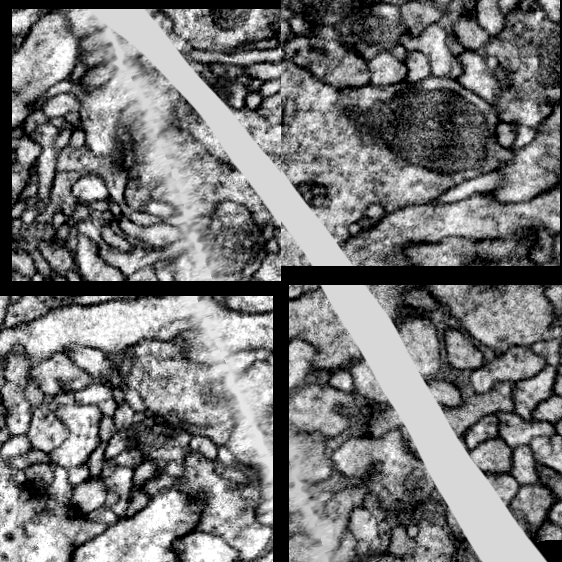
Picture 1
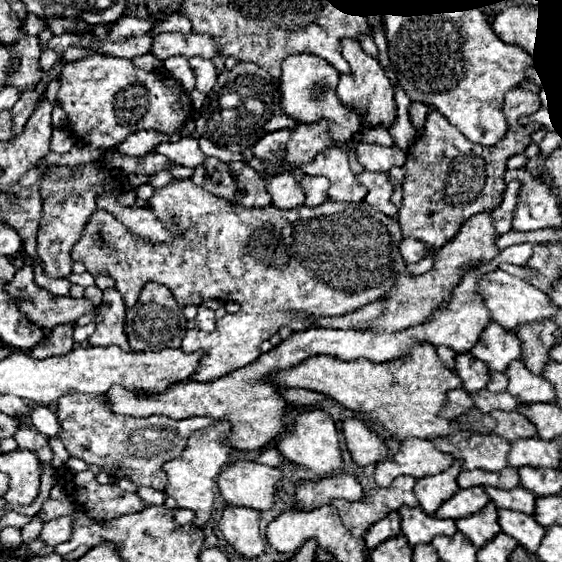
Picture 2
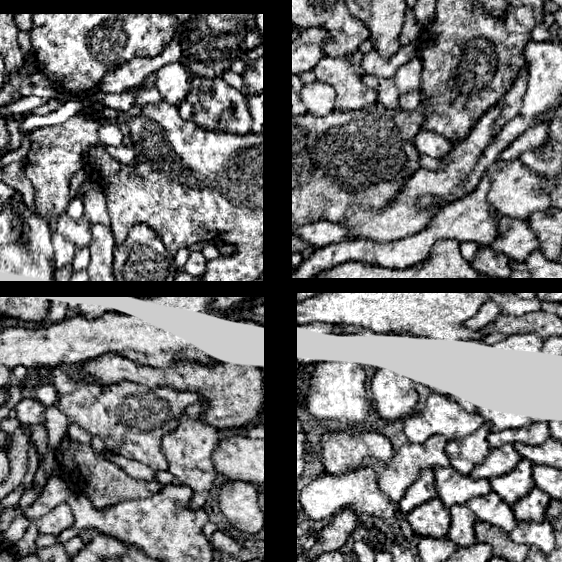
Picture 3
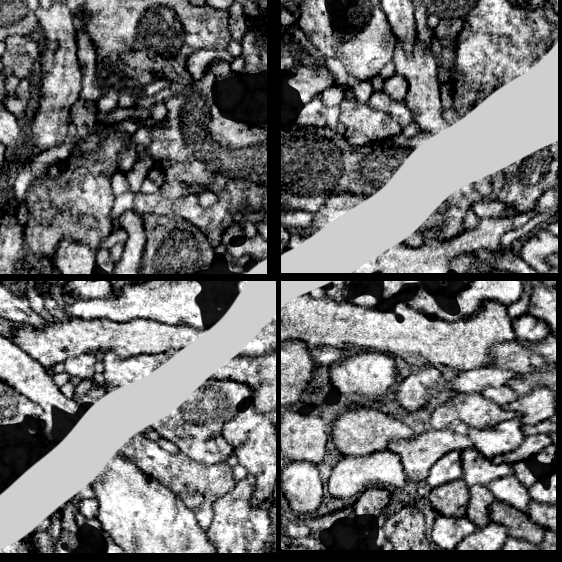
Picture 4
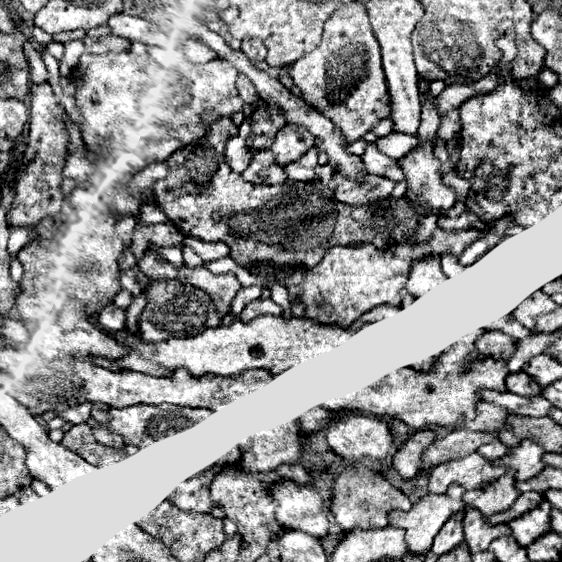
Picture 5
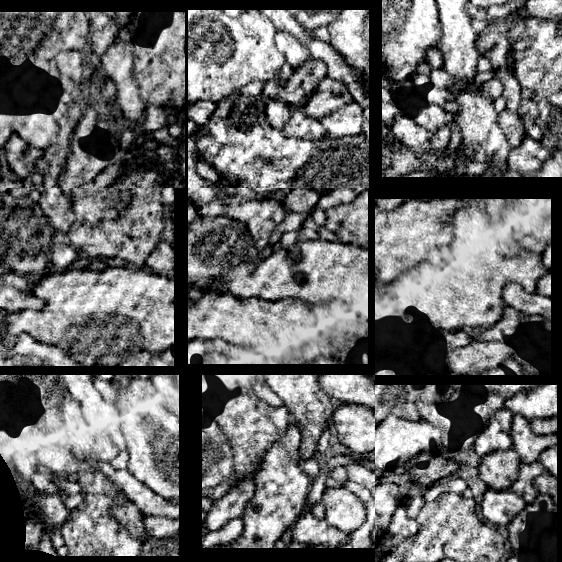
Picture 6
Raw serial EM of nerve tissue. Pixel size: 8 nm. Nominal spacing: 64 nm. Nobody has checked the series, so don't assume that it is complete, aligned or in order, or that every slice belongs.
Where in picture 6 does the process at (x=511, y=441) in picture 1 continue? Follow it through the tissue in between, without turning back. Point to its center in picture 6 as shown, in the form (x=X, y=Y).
(x=529, y=445)

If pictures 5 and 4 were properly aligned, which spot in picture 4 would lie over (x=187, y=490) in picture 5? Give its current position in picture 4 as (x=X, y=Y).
(x=196, y=437)

